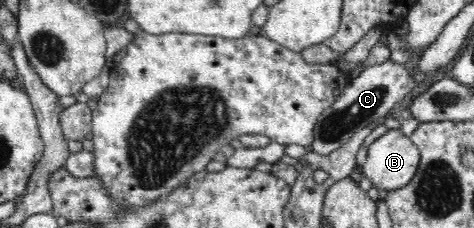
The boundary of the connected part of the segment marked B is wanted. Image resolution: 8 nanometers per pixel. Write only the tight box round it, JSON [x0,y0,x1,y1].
[362,129,418,191]

